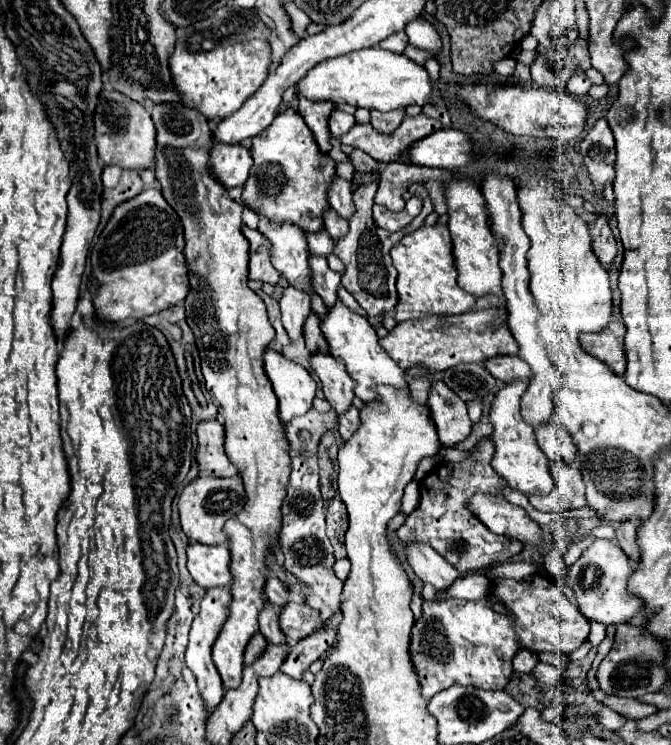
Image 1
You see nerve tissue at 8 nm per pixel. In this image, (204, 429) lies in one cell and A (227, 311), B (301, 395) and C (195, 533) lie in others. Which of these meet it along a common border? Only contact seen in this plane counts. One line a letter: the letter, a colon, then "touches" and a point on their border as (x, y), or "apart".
A: touches (225, 452)
B: apart
C: touches (218, 476)

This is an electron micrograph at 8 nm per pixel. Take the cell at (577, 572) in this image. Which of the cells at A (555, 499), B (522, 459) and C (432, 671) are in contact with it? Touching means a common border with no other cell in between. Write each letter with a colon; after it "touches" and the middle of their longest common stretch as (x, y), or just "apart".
A: apart
B: apart
C: touches (583, 613)

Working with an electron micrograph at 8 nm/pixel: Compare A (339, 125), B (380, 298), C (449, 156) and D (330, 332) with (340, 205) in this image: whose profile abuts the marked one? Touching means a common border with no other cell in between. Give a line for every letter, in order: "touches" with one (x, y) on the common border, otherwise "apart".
A: apart
B: touches (353, 206)
C: apart
D: apart

